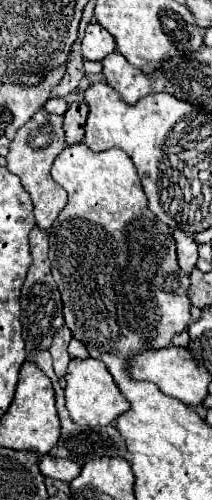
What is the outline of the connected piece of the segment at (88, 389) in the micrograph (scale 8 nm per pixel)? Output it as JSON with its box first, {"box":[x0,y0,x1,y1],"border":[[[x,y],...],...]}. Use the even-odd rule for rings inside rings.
{"box":[65,358,129,426],"border":[[[87,358],[87,360],[71,360],[67,370],[67,386],[65,386],[65,400],[71,420],[81,426],[107,426],[117,420],[123,412],[129,410],[129,400],[117,388],[113,376],[109,374],[107,366],[101,360]]]}

